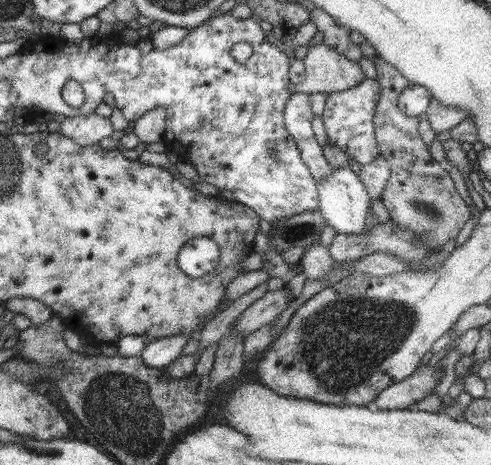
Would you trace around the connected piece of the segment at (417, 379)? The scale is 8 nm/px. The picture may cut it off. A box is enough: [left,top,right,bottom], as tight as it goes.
[372,365,443,410]

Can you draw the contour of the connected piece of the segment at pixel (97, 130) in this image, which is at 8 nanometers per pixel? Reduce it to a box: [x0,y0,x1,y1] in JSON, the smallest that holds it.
[59,113,113,146]

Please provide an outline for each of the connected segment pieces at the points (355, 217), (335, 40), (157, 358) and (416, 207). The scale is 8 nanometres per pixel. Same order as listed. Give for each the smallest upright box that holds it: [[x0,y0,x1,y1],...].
[[317,166,370,234],[317,16,368,60],[140,336,193,368],[373,79,469,248]]

